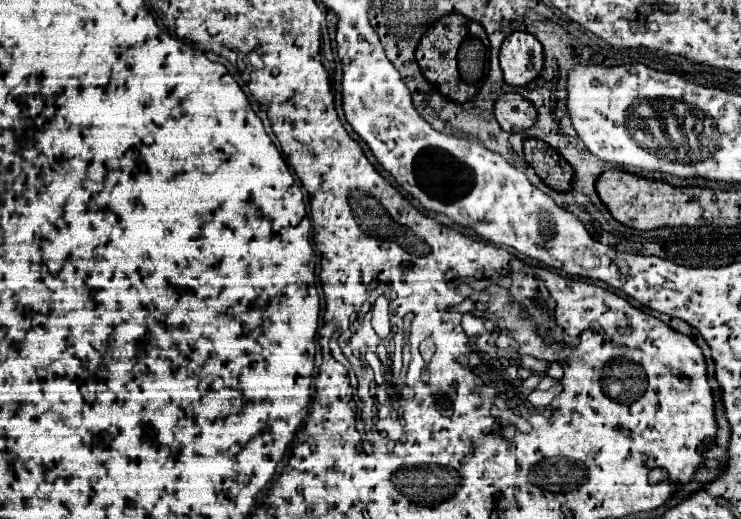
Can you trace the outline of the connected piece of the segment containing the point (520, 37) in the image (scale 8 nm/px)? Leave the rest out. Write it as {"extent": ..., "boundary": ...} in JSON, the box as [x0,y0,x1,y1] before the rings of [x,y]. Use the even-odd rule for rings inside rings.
{"extent":[499,30,543,86],"boundary":[[[517,30],[501,44],[499,62],[507,84],[525,86],[535,80],[543,68],[543,48],[533,34]]]}

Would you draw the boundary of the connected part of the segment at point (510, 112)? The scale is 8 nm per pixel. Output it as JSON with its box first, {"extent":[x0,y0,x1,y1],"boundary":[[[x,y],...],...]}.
{"extent":[493,92,537,132],"boundary":[[[515,92],[501,94],[495,100],[493,114],[495,114],[495,120],[499,122],[499,126],[507,132],[523,132],[529,126],[533,126],[537,120],[533,104],[529,100],[523,100],[523,96],[519,96]]]}

